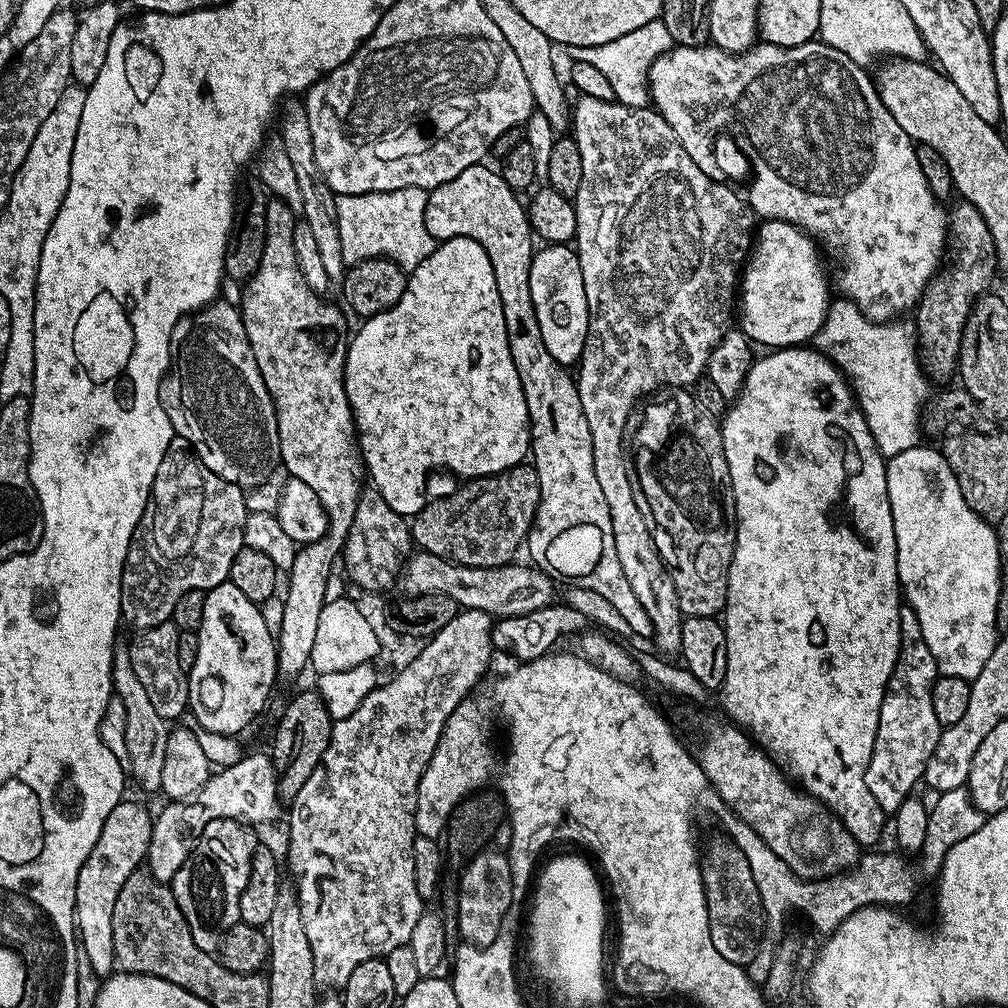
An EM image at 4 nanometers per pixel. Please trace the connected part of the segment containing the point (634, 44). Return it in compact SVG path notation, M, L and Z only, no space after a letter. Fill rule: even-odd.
M656 19L637 30L632 30L629 34L622 35L621 38L614 39L613 42L592 47L572 46L565 48L564 54L570 58L571 63L587 62L602 71L610 81L617 103L628 108L645 108L651 99L647 83L648 72L657 57L671 51L673 46L664 20Z

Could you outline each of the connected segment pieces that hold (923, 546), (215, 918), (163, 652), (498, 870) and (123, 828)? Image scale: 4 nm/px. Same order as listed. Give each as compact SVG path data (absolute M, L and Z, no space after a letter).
M917 446L902 454L887 457L886 490L890 498L890 514L894 518L896 565L903 599L914 610L922 626L922 638L934 654L939 675L971 681L982 674L982 666L994 654L998 639L995 615L998 614L1000 592L1000 552L996 529L983 520L962 498L958 478L946 462L939 447Z
M238 820L210 822L192 855L170 881L178 910L182 910L198 950L219 953L226 930L240 923L238 901L242 898L242 890L246 890L246 878L250 878L250 861L258 843L256 832L253 825Z
M171 622L159 624L153 628L143 629L133 638L132 644L127 645L130 666L134 666L134 674L138 674L138 682L142 682L154 710L158 710L158 714L162 714L162 718L169 722L176 722L175 720L183 712L187 713L190 708L188 678L182 670L182 666L178 666L180 633L180 629Z
M492 850L477 851L463 865L464 873L460 876L460 888L458 887L456 917L460 927L460 940L475 948L484 948L501 936L503 928L500 927L505 927L508 911L513 904L512 867L508 857L503 851L488 851Z
M131 799L122 800L110 810L105 825L94 848L87 855L79 870L75 887L75 920L79 945L82 945L92 965L92 970L101 978L115 971L113 954L113 914L118 900L118 891L125 885L130 874L136 872L148 855L153 815Z

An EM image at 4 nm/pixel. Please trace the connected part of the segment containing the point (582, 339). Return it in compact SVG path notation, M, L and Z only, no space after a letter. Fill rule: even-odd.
M545 243L544 249L532 257L530 266L530 298L534 298L534 310L538 318L538 330L546 350L558 363L572 366L584 352L588 333L588 303L586 286L580 281L582 266L575 247L568 244Z

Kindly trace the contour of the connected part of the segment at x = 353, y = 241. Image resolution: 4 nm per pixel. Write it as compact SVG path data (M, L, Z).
M423 188L337 196L338 234L342 237L342 258L345 265L384 257L403 270L411 270L430 258L438 242L430 230L426 230L424 215L427 201L428 192Z

